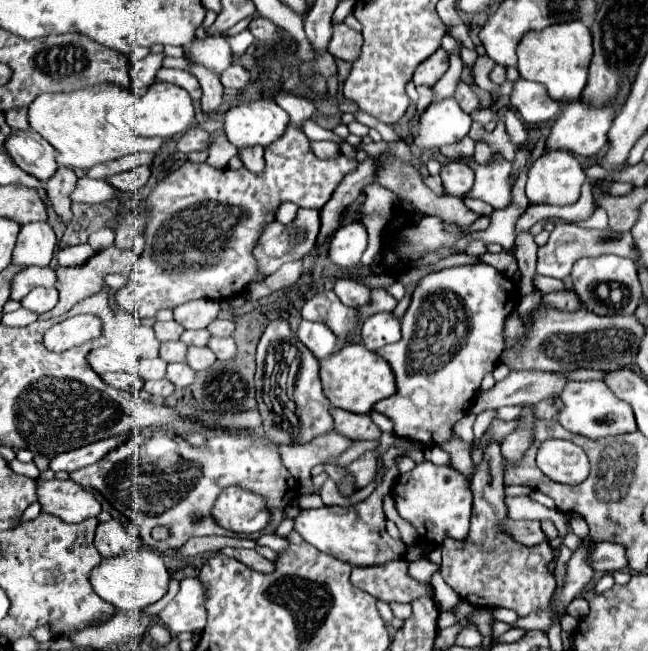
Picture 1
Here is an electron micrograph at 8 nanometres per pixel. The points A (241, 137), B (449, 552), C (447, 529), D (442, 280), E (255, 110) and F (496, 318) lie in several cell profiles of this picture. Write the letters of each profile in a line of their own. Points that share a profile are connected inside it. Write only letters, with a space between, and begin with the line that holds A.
A E
B
C
D F

